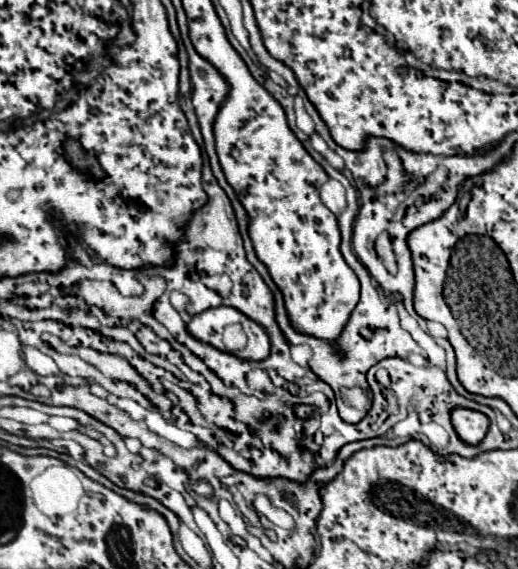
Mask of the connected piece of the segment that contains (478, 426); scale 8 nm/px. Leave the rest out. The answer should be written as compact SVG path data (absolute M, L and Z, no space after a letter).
M457 407L451 413L451 423L457 431L457 435L471 445L477 445L489 427L489 419L487 415L483 415L481 411L473 411L473 409L465 409L465 407Z

